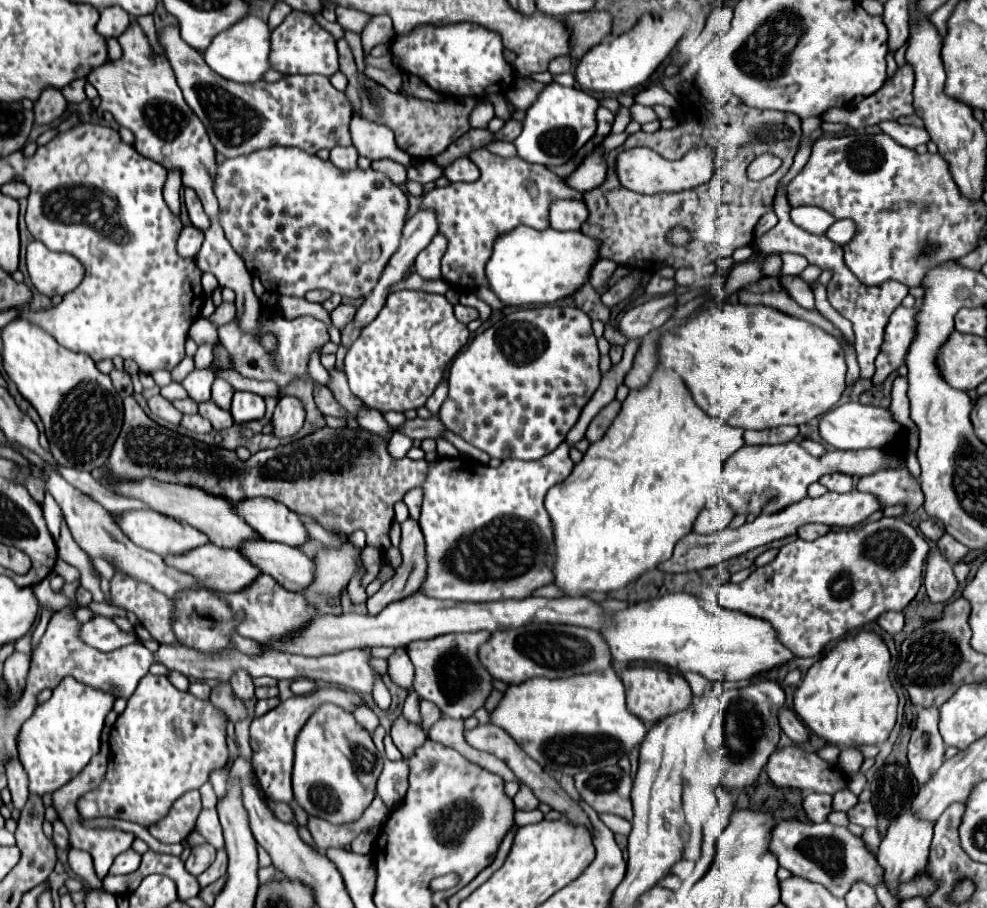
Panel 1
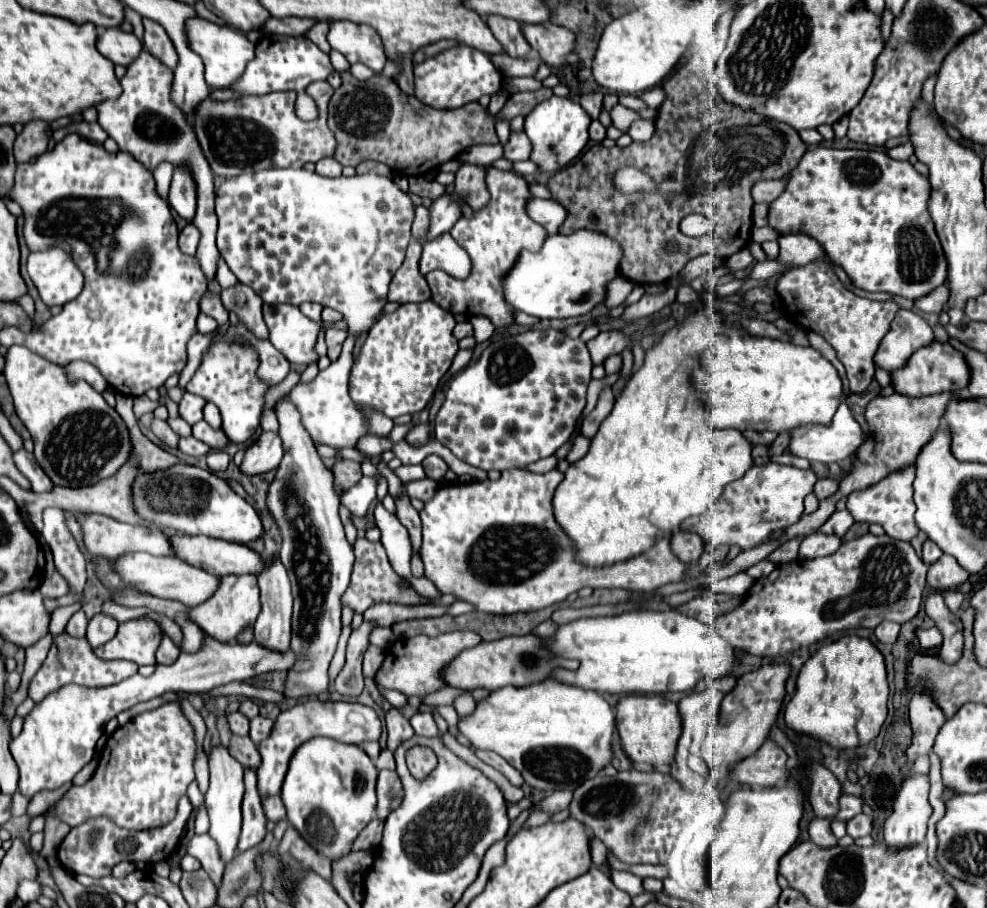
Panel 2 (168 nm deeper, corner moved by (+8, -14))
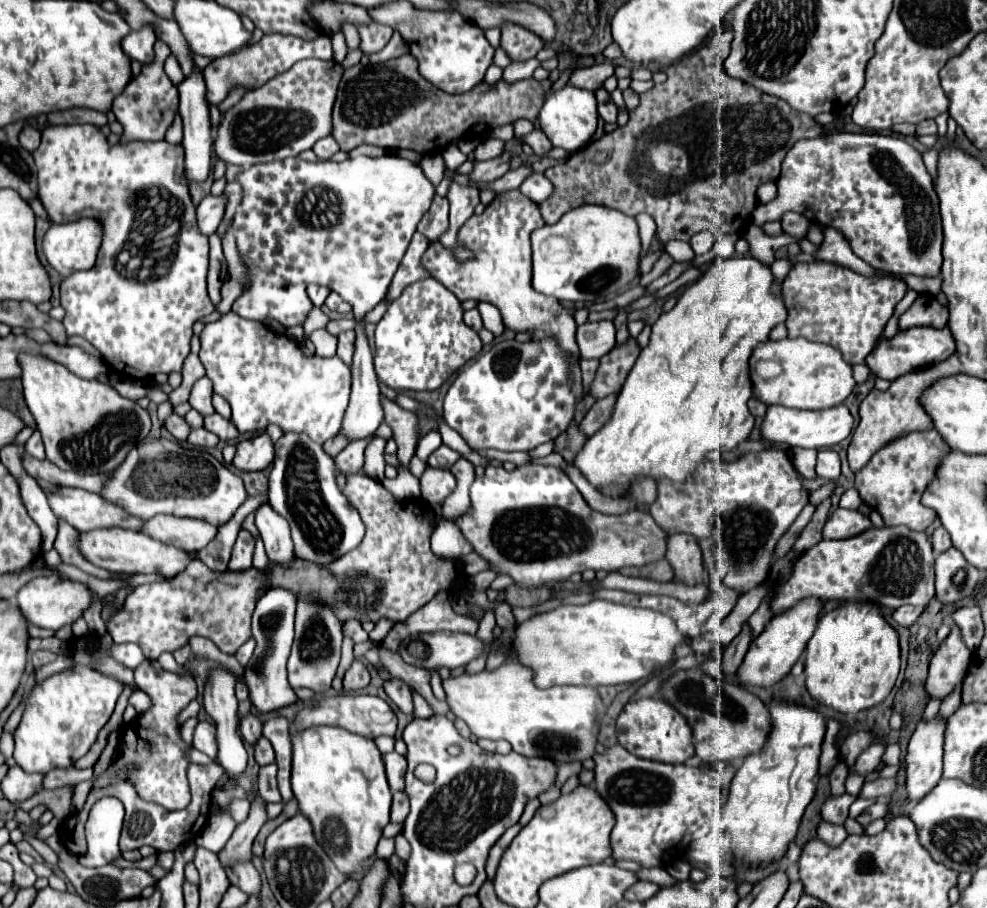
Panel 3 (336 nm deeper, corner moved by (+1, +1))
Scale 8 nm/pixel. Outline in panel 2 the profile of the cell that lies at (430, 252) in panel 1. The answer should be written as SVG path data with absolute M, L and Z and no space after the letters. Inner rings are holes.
M444 233L438 239L424 245L422 259L420 259L422 275L434 269L444 269L446 273L458 279L465 279L470 274L471 267L468 253L458 247L458 243L450 237L450 233Z

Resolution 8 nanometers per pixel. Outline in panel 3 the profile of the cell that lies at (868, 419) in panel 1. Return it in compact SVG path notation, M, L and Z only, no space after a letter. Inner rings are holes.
M839 404L835 408L827 410L791 410L791 408L781 408L781 406L767 406L767 414L761 424L761 438L769 442L781 442L791 448L801 446L801 448L823 448L823 446L833 446L845 440L851 434L853 428L853 416L849 414L845 404Z

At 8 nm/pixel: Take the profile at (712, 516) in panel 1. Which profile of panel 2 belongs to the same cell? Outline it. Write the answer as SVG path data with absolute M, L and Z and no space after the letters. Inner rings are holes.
M690 531L674 533L670 543L672 543L672 551L684 563L696 563L702 557L702 553L704 553L704 541L700 539L700 535L690 533Z

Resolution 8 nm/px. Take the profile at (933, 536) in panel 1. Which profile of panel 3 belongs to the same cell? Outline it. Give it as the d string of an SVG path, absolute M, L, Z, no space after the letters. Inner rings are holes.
M939 526L939 528L933 532L931 542L933 542L933 552L935 552L935 556L941 554L941 552L945 552L945 550L949 550L949 548L953 546L953 544L951 544L951 538L949 538L949 534L947 534L947 530L945 530L943 526Z

